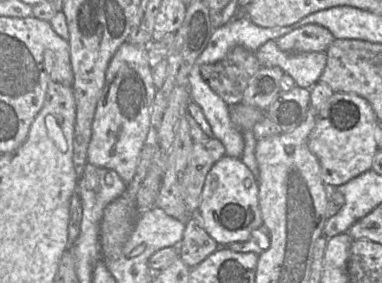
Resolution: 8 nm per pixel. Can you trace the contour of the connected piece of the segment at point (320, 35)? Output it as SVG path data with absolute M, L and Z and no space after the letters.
M307 24L281 36L276 43L286 52L321 52L326 51L334 40L335 37L327 28Z

